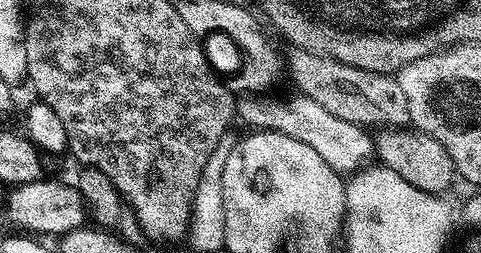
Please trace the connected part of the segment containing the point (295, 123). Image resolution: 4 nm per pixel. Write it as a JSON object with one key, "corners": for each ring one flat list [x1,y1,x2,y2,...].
{"corners":[[296,95,290,100,240,101,237,106,238,119,242,119,252,129,287,134,287,138,295,138,295,142,311,146,311,150,315,150,315,154,319,154,319,158,323,158,331,170,342,174,360,173,366,167,364,164,375,156,375,140,369,137,372,135,357,124,335,118,331,110,323,110,323,106,319,106,319,102,309,96]]}

